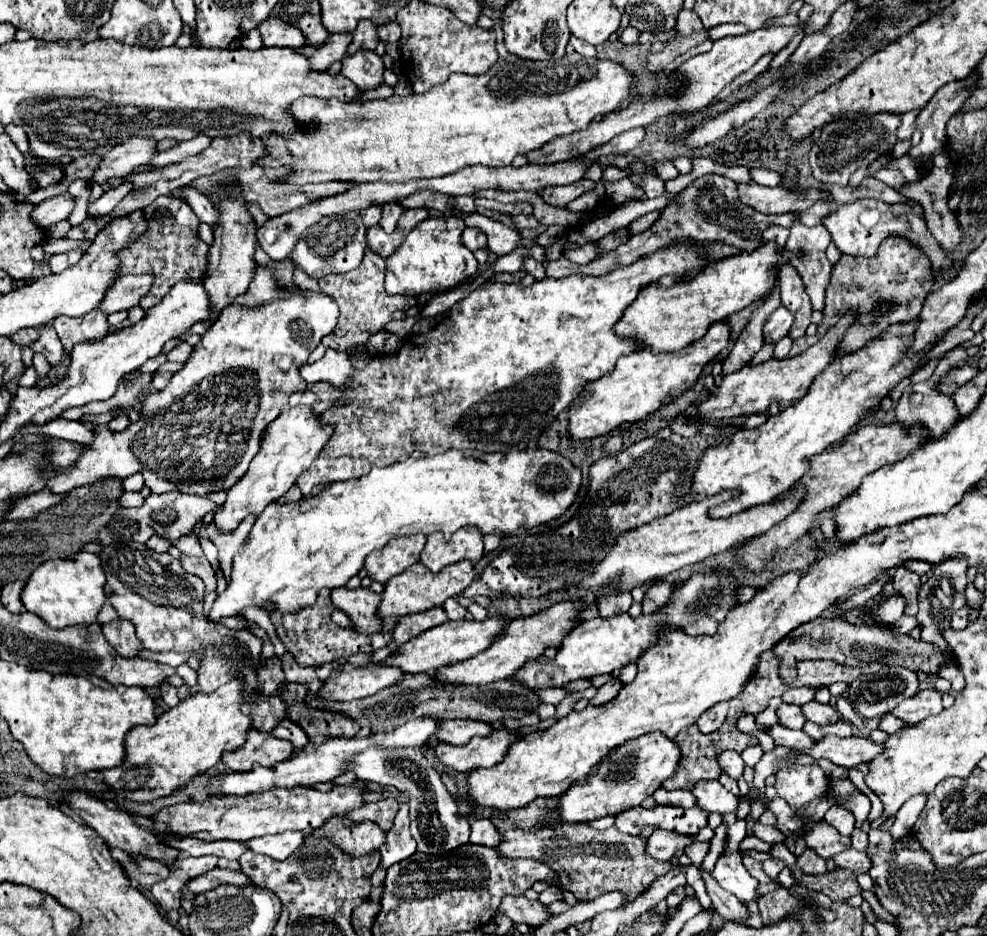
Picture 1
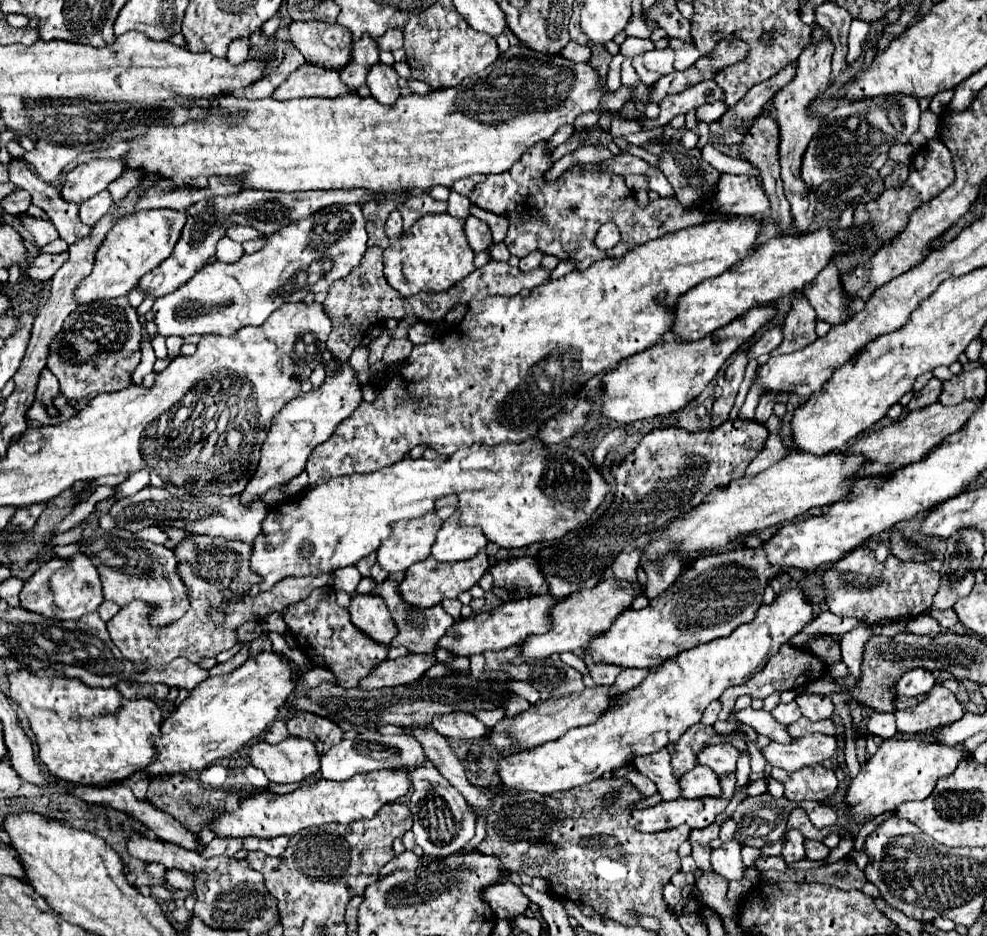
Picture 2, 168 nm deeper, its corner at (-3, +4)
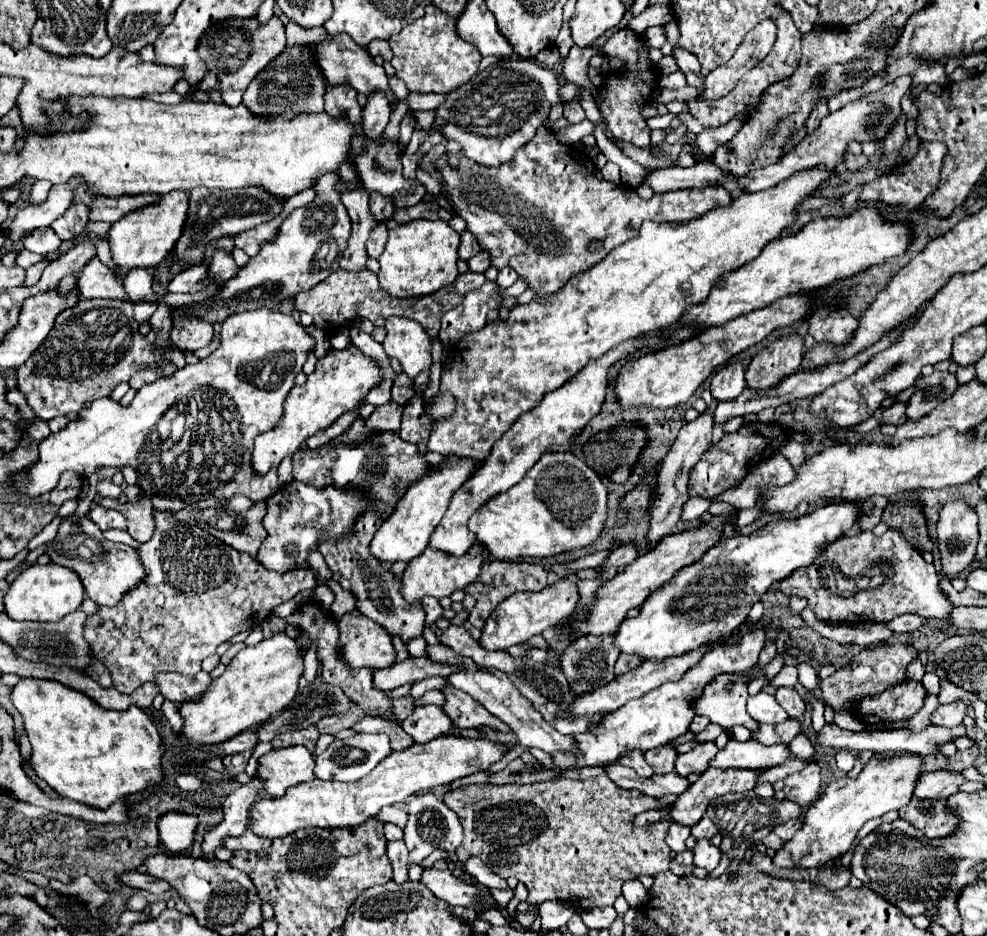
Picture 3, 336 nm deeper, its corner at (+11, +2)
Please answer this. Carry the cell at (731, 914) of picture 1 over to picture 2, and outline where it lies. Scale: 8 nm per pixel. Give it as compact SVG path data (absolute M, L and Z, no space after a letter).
M694 845L692 847L692 857L698 865L698 869L702 873L710 873L712 871L712 865L710 865L710 853L712 853L712 847L710 845Z

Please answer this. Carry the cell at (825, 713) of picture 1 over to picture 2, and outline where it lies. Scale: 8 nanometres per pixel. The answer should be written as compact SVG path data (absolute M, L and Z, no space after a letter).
M798 695L794 699L802 711L804 717L808 717L810 721L822 721L822 719L830 719L834 715L834 703L830 701L828 695Z

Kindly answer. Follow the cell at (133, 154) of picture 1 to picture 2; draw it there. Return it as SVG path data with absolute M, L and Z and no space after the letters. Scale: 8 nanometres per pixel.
M122 157L120 159L92 159L88 163L82 163L66 175L62 197L74 203L82 203L88 197L104 191L124 171L126 171L126 165L122 165Z

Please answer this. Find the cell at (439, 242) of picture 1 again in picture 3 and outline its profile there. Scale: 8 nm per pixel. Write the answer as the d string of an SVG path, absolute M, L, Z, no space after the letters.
M418 219L412 223L396 225L388 231L386 249L380 257L380 287L400 299L432 295L434 291L448 287L456 281L458 269L458 243L460 235L446 221Z

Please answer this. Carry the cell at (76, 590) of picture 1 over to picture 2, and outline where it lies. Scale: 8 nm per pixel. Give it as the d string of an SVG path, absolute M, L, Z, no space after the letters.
M76 553L70 559L54 557L46 561L30 579L26 579L24 589L20 593L20 605L24 609L60 621L80 619L82 615L96 611L102 601L104 597L102 597L98 569L94 567L92 559L84 553Z

